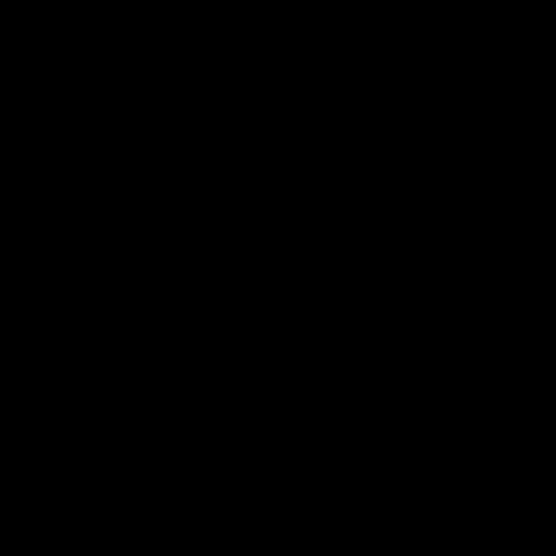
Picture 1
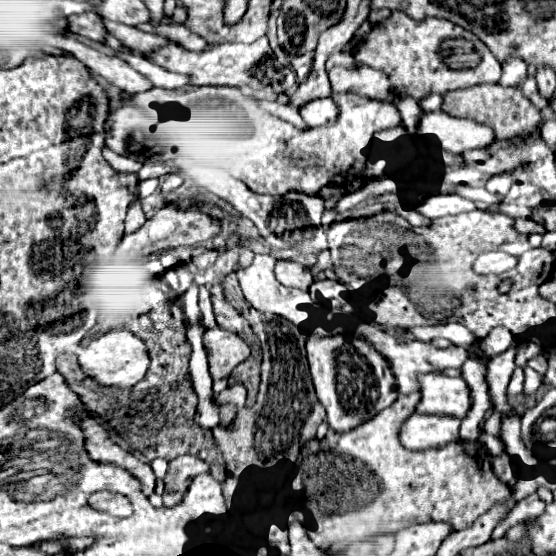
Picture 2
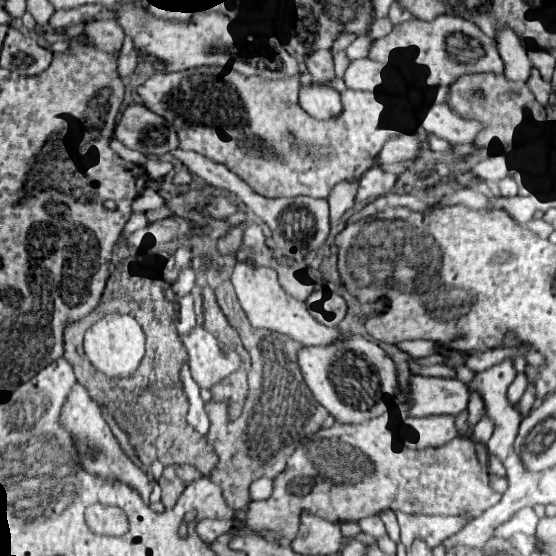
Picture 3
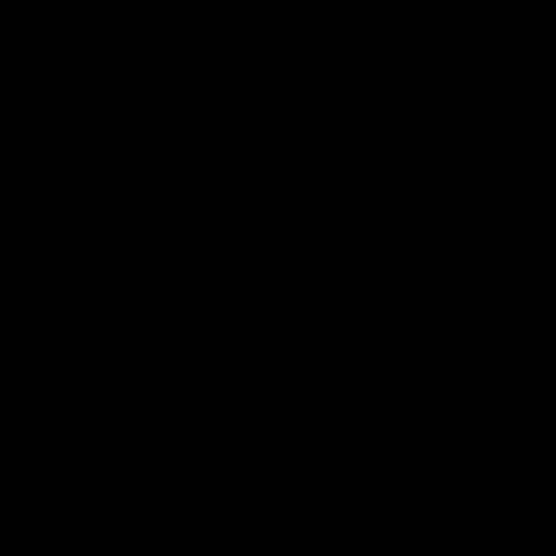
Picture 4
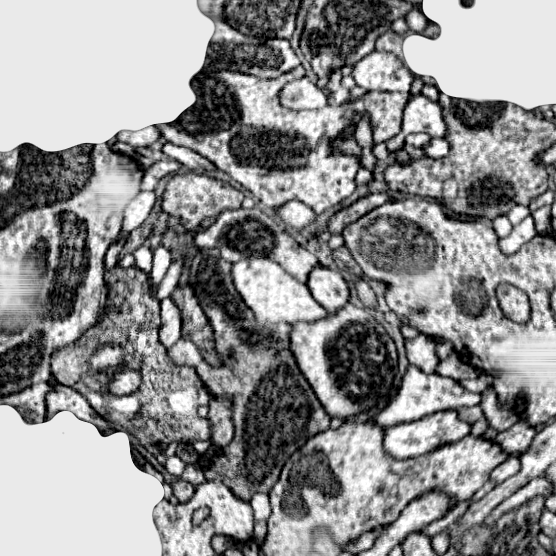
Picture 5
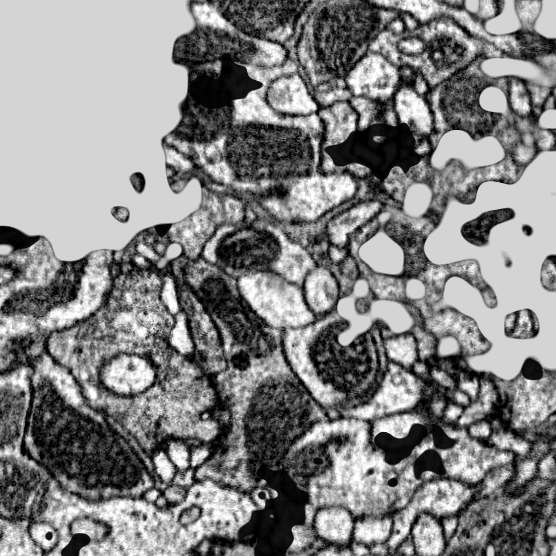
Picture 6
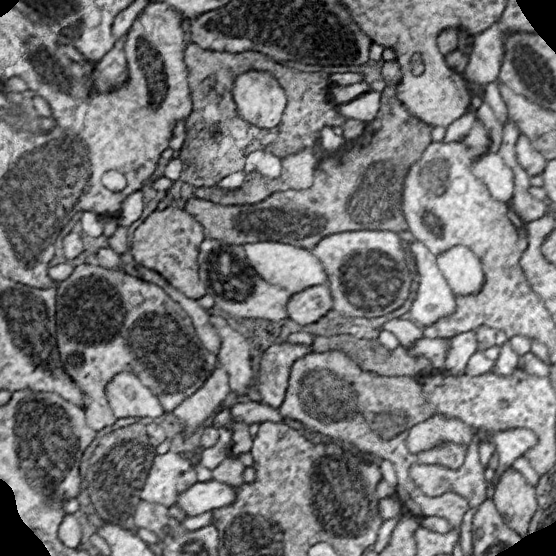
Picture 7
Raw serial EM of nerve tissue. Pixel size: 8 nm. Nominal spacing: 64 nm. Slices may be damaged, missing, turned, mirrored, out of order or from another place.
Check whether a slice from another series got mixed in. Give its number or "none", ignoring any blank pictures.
none

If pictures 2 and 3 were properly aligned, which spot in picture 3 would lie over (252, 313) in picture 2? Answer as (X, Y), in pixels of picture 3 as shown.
(246, 325)

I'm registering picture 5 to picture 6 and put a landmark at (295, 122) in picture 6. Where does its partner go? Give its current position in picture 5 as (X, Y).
(300, 116)

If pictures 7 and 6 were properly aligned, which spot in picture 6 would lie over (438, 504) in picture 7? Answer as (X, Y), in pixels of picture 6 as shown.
(552, 279)

